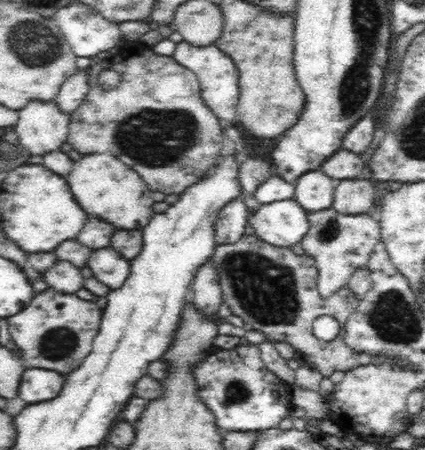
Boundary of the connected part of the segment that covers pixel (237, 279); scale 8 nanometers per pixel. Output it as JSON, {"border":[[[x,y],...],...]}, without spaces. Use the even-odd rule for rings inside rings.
{"border":[[[253,234],[243,235],[233,244],[218,244],[211,262],[223,291],[222,302],[228,304],[231,314],[241,316],[253,330],[265,333],[273,344],[289,343],[303,354],[305,364],[315,368],[323,377],[330,377],[337,371],[346,373],[357,367],[385,362],[398,362],[405,366],[403,361],[387,361],[347,347],[345,327],[357,308],[359,298],[347,286],[335,292],[329,300],[320,298],[316,290],[316,266],[307,255],[297,255],[289,247],[262,242]],[[323,315],[332,316],[341,325],[341,332],[332,341],[317,338],[311,329],[313,320]]]}

